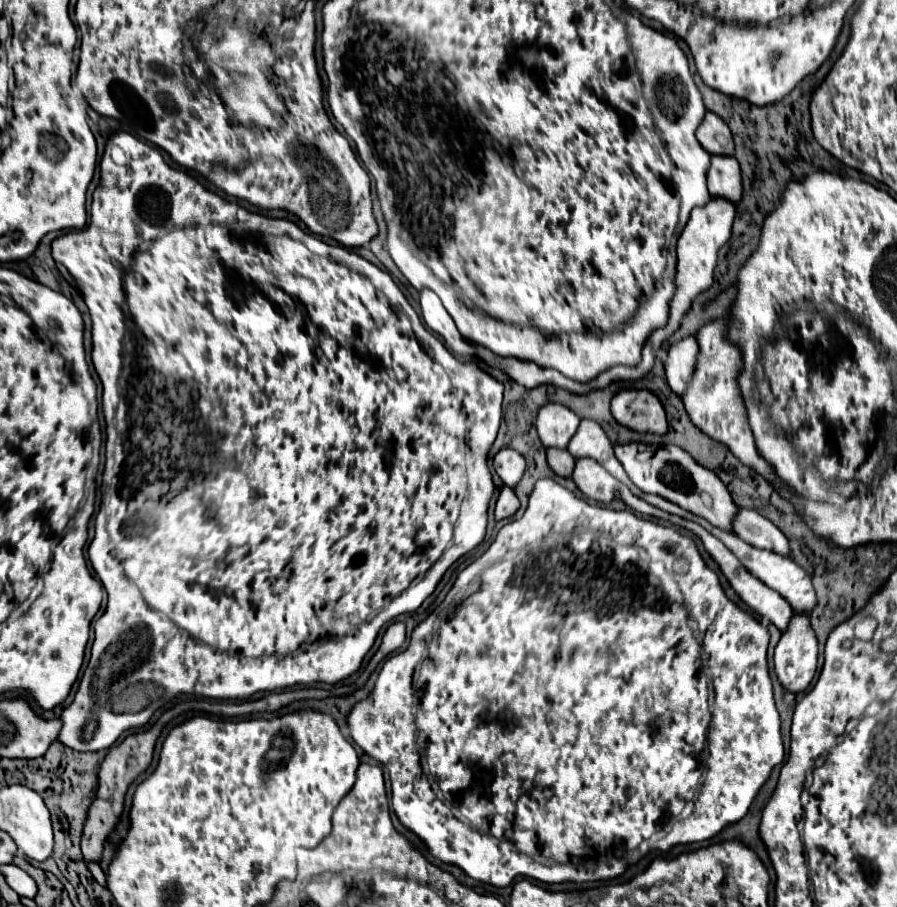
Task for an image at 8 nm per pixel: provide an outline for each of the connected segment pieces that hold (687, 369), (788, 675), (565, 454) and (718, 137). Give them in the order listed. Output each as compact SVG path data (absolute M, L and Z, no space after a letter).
M689 335L679 341L679 345L671 345L665 361L665 373L667 373L667 383L669 387L681 395L685 393L697 365L697 353L699 353L699 343L695 335Z
M793 615L793 623L781 635L774 650L774 671L791 693L805 691L817 669L817 639L807 615Z
M547 449L547 463L561 477L571 477L573 475L575 459L567 449Z
M709 111L703 123L699 125L697 139L711 155L733 155L735 153L735 143L733 143L729 125L713 111Z

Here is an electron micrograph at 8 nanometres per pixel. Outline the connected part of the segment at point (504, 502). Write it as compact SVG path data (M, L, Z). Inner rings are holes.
M503 487L501 493L499 493L499 499L497 499L497 507L495 507L495 519L501 521L501 519L507 519L511 515L515 515L515 511L519 509L519 499L517 495L513 493L511 487Z

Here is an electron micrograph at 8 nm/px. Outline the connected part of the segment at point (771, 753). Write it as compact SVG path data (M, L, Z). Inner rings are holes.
M539 479L539 481L537 481L537 483L535 483L535 489L533 489L533 493L531 493L531 497L529 497L529 507L527 507L527 511L525 511L525 513L523 513L523 517L521 517L521 519L517 519L517 521L511 521L511 523L507 523L507 525L503 525L503 527L501 527L501 529L500 529L500 530L499 530L499 532L498 532L498 533L497 533L497 536L496 536L496 537L495 537L495 539L494 539L494 541L493 541L493 542L492 542L492 543L491 543L491 545L490 545L490 547L489 547L489 548L488 548L488 549L487 549L487 550L486 550L486 551L485 551L485 553L483 553L483 554L482 554L482 555L481 555L481 556L480 556L480 557L479 557L479 558L477 558L477 559L475 559L475 561L474 561L474 562L473 562L473 563L471 563L471 564L470 564L470 565L468 565L468 566L467 566L467 567L465 567L465 569L463 569L463 571L461 571L461 573L459 573L459 575L458 575L458 577L457 577L457 579L456 579L456 581L455 581L455 583L454 583L454 585L453 585L453 587L451 587L451 590L450 590L450 591L449 591L449 593L447 593L447 596L446 596L446 597L445 597L445 599L444 599L444 601L443 601L443 603L441 603L441 604L440 604L440 605L439 605L439 606L438 606L438 607L437 607L437 608L436 608L436 609L435 609L435 610L434 610L434 611L433 611L433 612L432 612L432 613L431 613L431 614L429 614L429 615L428 615L428 616L427 616L427 617L426 617L426 618L425 618L425 619L424 619L424 620L423 620L423 621L422 621L422 622L421 622L421 623L420 623L420 624L419 624L419 625L417 625L417 626L416 626L416 627L415 627L415 629L414 629L414 630L413 630L413 632L412 632L412 634L413 634L413 635L411 635L411 645L409 645L409 647L407 647L407 649L405 649L405 651L403 651L403 653L397 653L397 655L393 655L393 657L389 657L389 659L387 659L387 661L385 661L385 665L383 665L383 667L381 667L381 673L379 673L379 679L377 679L377 683L375 683L375 689L373 689L373 691L371 691L371 695L369 695L369 697L367 697L367 699L363 699L363 701L359 701L359 703L357 703L357 705L355 705L355 707L353 707L353 711L351 711L351 713L349 713L349 717L347 717L347 723L349 723L349 729L351 729L351 737L353 737L353 741L355 741L355 743L357 743L357 745L359 745L359 747L361 747L361 749L363 749L363 751L365 751L365 753L367 753L367 755L371 755L371 757L373 757L373 759L377 759L377 761L379 761L379 763L381 763L381 764L382 764L382 765L383 765L383 771L384 771L384 775L385 775L385 778L386 778L386 781L385 781L385 782L386 782L386 783L385 783L385 787L386 787L386 790L389 790L389 796L391 796L391 803L393 803L393 809L395 809L395 813L397 813L397 817L399 817L399 821L401 821L401 823L403 823L403 825L405 825L405 827L407 827L407 829L409 829L409 831L413 831L413 833L415 833L415 835L417 835L417 837L419 837L419 839L421 839L421 841L423 841L423 843L425 843L425 845L427 845L427 849L429 849L429 853L431 853L431 855L433 855L433 857L437 857L437 859L441 859L441 861L443 861L443 863L453 863L453 865L457 865L457 867L461 867L461 869L463 869L463 871L465 871L465 873L467 873L467 875L469 875L469 877L473 877L473 879L475 879L475 881L483 881L483 883L489 883L489 885L493 885L493 887L507 887L507 885L509 885L509 883L511 883L511 881L513 881L513 879L515 879L515 877L533 877L533 879L537 879L537 881L543 881L543 883L561 883L561 881L577 881L577 883L583 883L583 881L597 881L597 879L609 879L609 877L617 877L617 875L621 875L621 873L623 873L623 871L625 871L625 867L627 867L627 865L629 865L629 863L635 863L635 861L637 861L637 859L623 859L623 855L627 855L627 853L629 853L629 851L633 851L633 849L637 849L637 847L639 847L639 845L641 845L641 841L643 841L643 839L649 839L649 837L651 837L651 835L653 835L653 833L657 833L657 831L659 831L659 827L661 827L661 823L663 823L663 821L665 821L665 817L667 817L667 815L669 815L669 817L671 817L671 815L673 815L673 817L675 817L675 815L679 815L679 813L681 813L681 809L683 809L683 807L685 807L685 803L687 803L687 801L689 801L689 799L693 799L693 795L695 795L695 791L697 791L697 785L699 785L699 777L701 777L701 753L703 753L703 747L705 747L705 731L707 731L707 725L709 725L709 731L707 731L707 749L709 749L709 759L707 759L707 775L705 775L705 783L703 783L703 787L701 787L701 791L699 791L699 797L697 797L697 799L695 799L695 809L693 809L693 813L691 813L691 815L689 815L689 817L687 817L687 819L681 819L681 821L679 821L679 827L673 827L673 829L671 829L671 831L669 831L669 833L667 833L667 835L665 835L665 837L661 837L661 839L653 839L653 845L651 845L651 841L645 841L645 843L643 843L643 845L641 845L641 847L639 847L639 849L637 849L637 851L639 851L639 853L641 853L641 855L645 855L645 853L647 853L647 849L661 849L661 851L669 851L669 849L671 849L671 847L673 847L673 845L677 845L677 843L695 843L695 841L705 841L705 839L711 839L711 837L713 837L713 835L717 835L717 833L719 833L719 831L721 831L721 829L723 829L723 827L725 827L725 825L729 825L729 823L735 823L735 821L739 821L739 819L741 819L741 817L743 817L743 815L745 815L745 813L747 813L747 809L749 809L749 805L751 805L751 801L753 801L753 795L757 795L757 791L759 791L759 787L761 787L761 785L763 785L763 783L765 783L765 781L767 781L767 777L769 777L769 773L771 773L771 769L773 769L773 767L775 767L775 765L777 765L777 763L781 763L781 761L783 761L783 743L781 743L781 733L779 733L779 713L777 713L777 709L775 709L775 701L773 701L773 689L771 689L771 679L769 679L769 667L767 667L767 645L769 645L769 631L767 631L767 627L765 627L765 625L761 625L761 623L759 623L759 621L757 621L757 619L755 619L755 617L753 617L753 615L751 615L751 613L747 613L747 611L745 611L745 609L741 609L741 607L737 607L737 605L735 605L735 603L733 603L733 601L729 601L729 599L727 599L727 595L725 595L725 591L723 591L723 587L721 587L721 583L719 583L719 577L717 577L717 573L715 573L715 571L711 571L711 569L709 569L709 567L707 567L707 565L705 565L705 561L703 561L703 559L701 559L701 555L699 555L699 551L697 551L697 547L695 547L695 543L693 543L693 539L691 539L691 537L687 537L687 535L681 535L681 533L677 533L677 531L675 531L675 529L673 529L673 527L665 527L665 525L659 525L659 523L653 523L653 521L649 521L649 519L643 519L643 517L639 517L639 515L635 515L635 513L633 513L633 511L613 511L613 509L605 509L605 507L599 507L599 505L589 505L589 503L587 503L587 501L583 501L583 499L579 499L579 497L577 497L577 495L573 495L573 493L571 493L571 491L569 491L569 489L565 489L565 487L563 487L563 485L559 485L559 483L555 483L555 481L553 481L553 479ZM500 547L521 547L521 549L513 549L513 551L509 551L509 553L505 553L505 557L503 557L503 559L502 559L502 558L498 558L498 556L497 556L497 555L500 555ZM710 677L712 677L712 679L713 679L713 691L714 691L714 693L715 693L715 701L713 701L713 710L712 710L712 715L711 715L711 713L709 713L709 703L708 703L708 699L709 699L709 687L708 687L708 683L709 683L709 681L710 681L710 680L711 680L711 678L710 678ZM415 741L417 741L417 743L419 743L419 749L421 749L421 751L423 751L423 753L425 753L425 759L427 759L427 765L429 765L429 773L431 773L431 775L433 775L433 779L435 779L435 781L437 781L437 783L439 783L439 787L441 787L441 791L443 791L443 795L445 795L445 799L449 799L449 793L453 793L453 797L455 797L455 799L457 799L457 801L463 801L463 803L465 803L465 805L467 805L467 807L469 807L469 809L467 809L467 811L465 811L465 817L469 817L469 819L471 819L471 823L473 823L473 825L477 825L477 827L479 827L479 829L477 829L477 831L475 831L475 829L471 829L471 827L469 827L469 825L465 825L465 823L461 823L461 821L459 821L459 819L457 819L457 817L455 817L455 815L453 815L453 813L451 813L451 809L449 809L449 807L439 807L439 799L437 799L437 795L435 795L435 791L433 791L433 787L431 787L431 781L429 781L429 777L427 777L427 775L425 775L425 773L423 773L423 769L421 769L421 757L419 757L419 751L417 751L417 743L415 743ZM526 855L529 855L529 857L533 857L533 855L543 855L543 857L547 857L547 859L549 859L549 863L545 863L545 865L543 865L543 863L537 863L537 861L533 861L533 859L529 859L529 857L528 857L528 856L526 856ZM565 855L571 855L571 857L573 857L573 863L577 863L577 865L579 865L579 863L583 863L583 861L585 861L585 859L587 859L587 863L595 863L595 861L603 861L603 867L585 867L585 863L583 863L583 867L575 867L575 865L573 865L573 863L571 863L571 857L569 857L569 861L567 861L567 863L569 863L569 865L561 865L561 863L555 863L555 861L565 861Z

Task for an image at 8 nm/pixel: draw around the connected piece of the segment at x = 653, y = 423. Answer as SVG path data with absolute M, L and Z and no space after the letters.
M621 389L611 401L613 417L639 433L665 435L667 415L655 393L647 389Z

